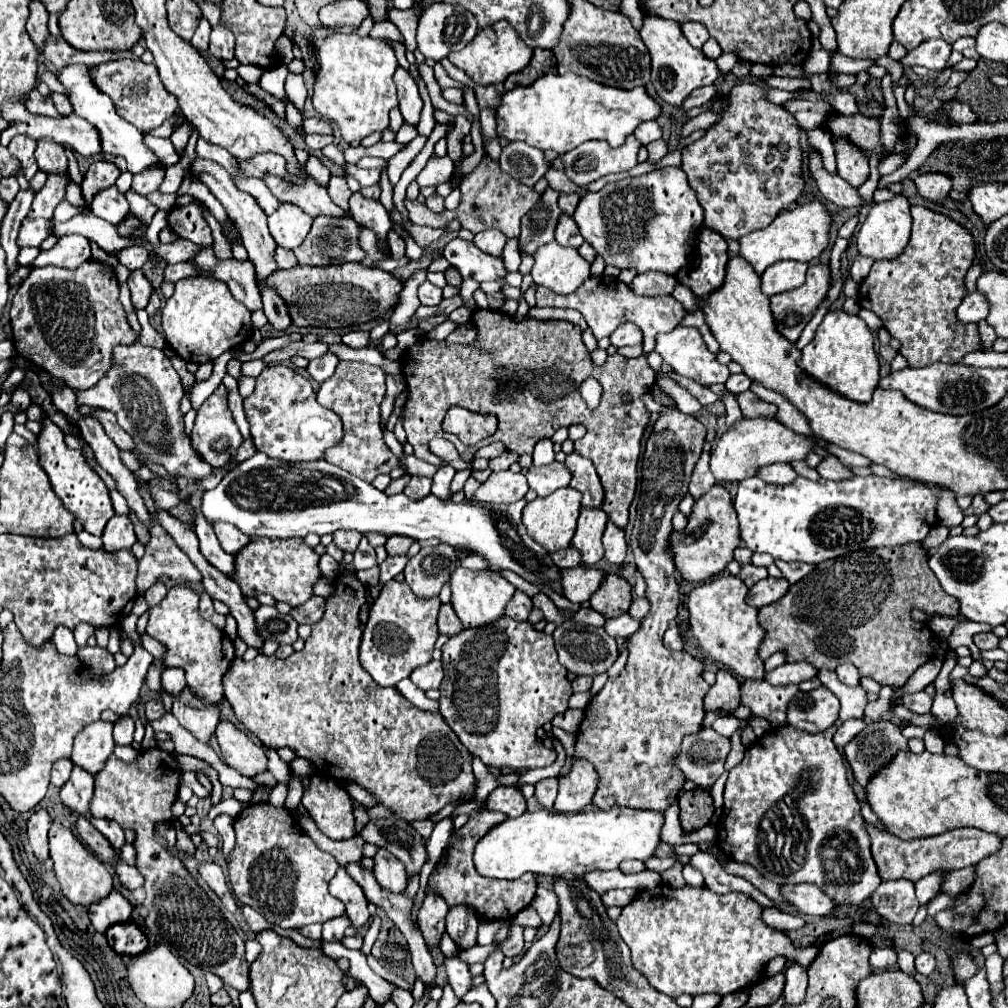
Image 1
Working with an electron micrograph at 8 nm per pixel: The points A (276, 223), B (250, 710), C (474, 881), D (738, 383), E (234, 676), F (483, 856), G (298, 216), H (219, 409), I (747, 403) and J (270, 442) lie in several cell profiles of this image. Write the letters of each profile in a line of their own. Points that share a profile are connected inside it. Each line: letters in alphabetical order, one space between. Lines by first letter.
A G
B E
C
D
F
H
I
J

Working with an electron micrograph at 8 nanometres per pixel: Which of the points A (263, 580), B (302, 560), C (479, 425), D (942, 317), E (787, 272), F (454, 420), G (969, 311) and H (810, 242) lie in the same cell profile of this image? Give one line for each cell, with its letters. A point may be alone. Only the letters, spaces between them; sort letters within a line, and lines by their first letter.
A B
C F
D
E
G
H

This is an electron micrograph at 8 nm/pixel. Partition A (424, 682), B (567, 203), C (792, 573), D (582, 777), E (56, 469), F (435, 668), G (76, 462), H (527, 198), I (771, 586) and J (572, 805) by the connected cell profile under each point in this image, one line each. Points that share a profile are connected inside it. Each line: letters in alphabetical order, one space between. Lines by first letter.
A F
B
C
D J
E G
H
I

